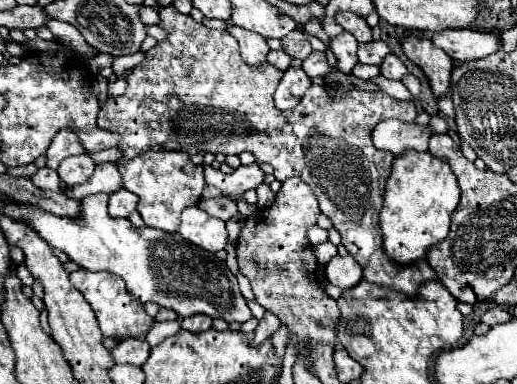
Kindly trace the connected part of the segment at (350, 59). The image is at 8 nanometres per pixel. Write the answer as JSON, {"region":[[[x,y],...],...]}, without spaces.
{"region":[[[340,33],[336,37],[330,39],[328,47],[332,49],[332,53],[336,55],[338,63],[336,67],[342,71],[342,73],[350,73],[352,67],[358,63],[358,57],[356,57],[356,47],[358,47],[358,41],[348,33]]]}

